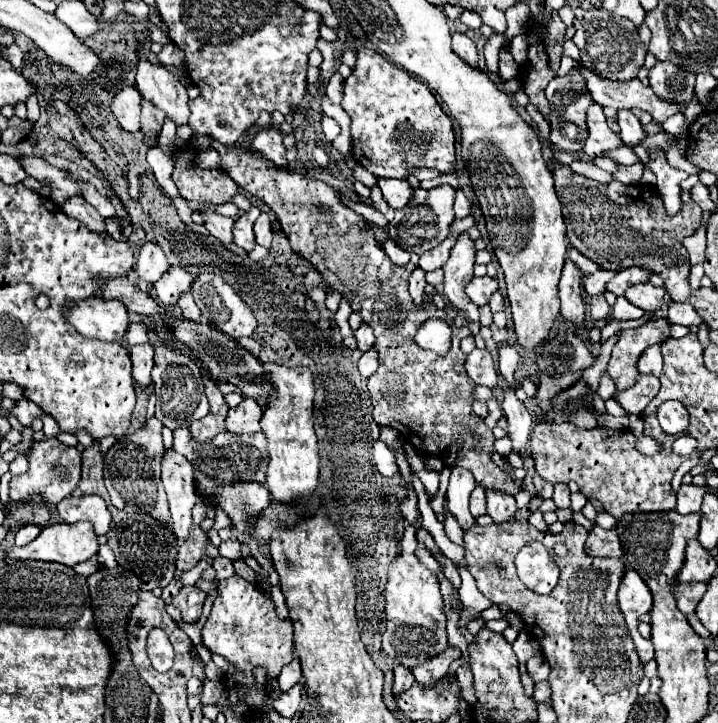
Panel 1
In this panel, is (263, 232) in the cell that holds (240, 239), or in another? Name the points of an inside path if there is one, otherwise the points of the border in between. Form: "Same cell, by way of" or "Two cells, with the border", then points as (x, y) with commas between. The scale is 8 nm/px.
Two cells, with the border (255, 244), (255, 233), (253, 230), (253, 226), (256, 222), (256, 219), (260, 216), (261, 212)

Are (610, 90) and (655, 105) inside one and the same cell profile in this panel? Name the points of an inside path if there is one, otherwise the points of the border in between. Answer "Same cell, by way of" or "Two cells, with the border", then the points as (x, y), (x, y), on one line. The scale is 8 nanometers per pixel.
Same cell, by way of (634, 99)

